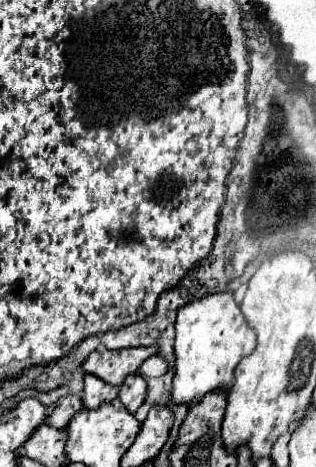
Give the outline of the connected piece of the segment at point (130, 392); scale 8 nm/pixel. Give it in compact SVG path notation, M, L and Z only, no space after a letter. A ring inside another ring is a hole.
M133 375L125 379L125 385L121 385L121 403L127 407L129 413L135 413L143 401L145 401L145 391L147 391L147 383L143 381L141 375Z

